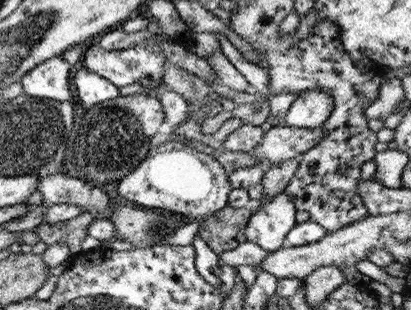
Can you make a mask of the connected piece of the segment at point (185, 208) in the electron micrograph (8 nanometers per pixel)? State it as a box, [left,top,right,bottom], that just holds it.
[114,141,233,221]

